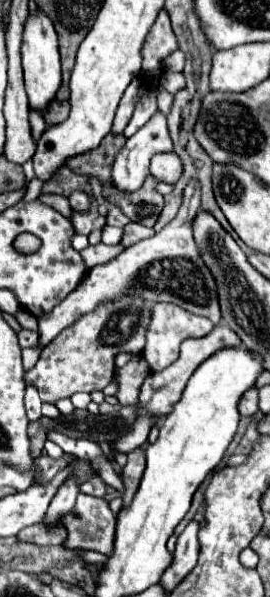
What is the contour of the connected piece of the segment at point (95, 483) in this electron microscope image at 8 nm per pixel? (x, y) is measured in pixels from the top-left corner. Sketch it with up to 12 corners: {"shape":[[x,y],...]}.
{"shape":[[92,475],[80,487],[82,493],[104,497],[106,483]]}

